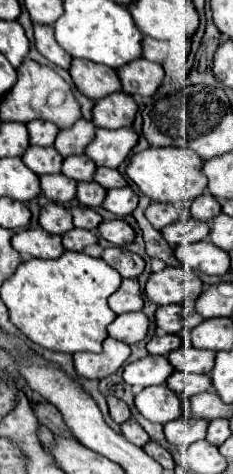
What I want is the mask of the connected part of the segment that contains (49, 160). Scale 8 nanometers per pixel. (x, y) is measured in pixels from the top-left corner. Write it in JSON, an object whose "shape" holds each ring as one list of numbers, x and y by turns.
{"shape":[[28,147,28,151,22,155,22,161,36,173,60,173,62,169,62,157,54,147]]}

